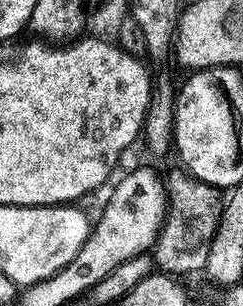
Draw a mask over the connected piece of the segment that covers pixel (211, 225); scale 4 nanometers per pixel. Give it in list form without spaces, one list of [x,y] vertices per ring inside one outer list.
[[[176,168],[165,174],[166,208],[163,222],[157,233],[156,245],[151,255],[158,271],[170,276],[193,274],[204,271],[205,261],[209,255],[209,246],[220,218],[222,201],[220,189],[209,186],[189,175],[184,169]]]

